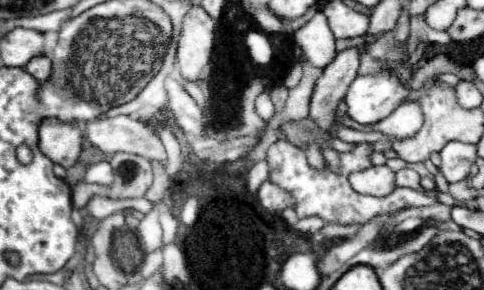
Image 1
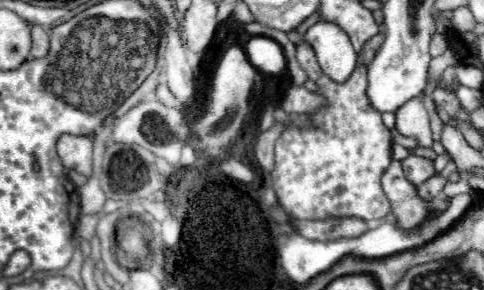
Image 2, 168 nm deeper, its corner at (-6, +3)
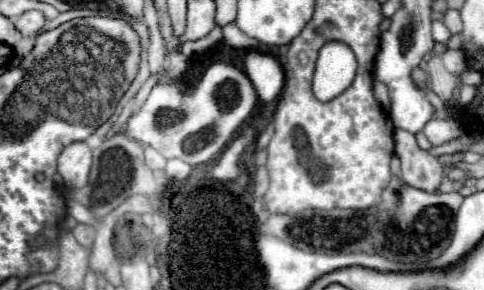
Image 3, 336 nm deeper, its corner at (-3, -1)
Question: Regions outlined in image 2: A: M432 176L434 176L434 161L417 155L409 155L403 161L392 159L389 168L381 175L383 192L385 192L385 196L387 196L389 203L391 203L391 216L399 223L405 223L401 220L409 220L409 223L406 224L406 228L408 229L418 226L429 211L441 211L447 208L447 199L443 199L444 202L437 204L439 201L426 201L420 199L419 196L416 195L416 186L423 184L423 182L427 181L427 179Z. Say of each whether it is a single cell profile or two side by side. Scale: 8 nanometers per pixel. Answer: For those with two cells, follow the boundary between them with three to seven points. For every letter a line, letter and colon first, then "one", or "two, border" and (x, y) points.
A: two, border (402, 161), (401, 169), (406, 179), (415, 187)

